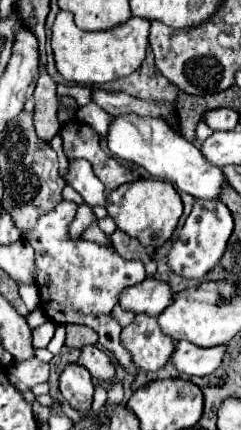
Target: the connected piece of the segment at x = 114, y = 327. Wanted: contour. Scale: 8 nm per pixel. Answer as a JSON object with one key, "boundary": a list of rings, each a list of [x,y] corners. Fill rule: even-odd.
{"boundary":[[[60,201],[52,211],[38,217],[34,229],[24,237],[36,251],[34,257],[34,283],[40,293],[40,305],[46,317],[58,325],[86,325],[98,333],[98,345],[112,353],[114,361],[130,375],[138,375],[138,367],[132,355],[120,345],[120,323],[110,317],[112,307],[124,289],[138,285],[146,279],[144,265],[122,259],[112,247],[102,247],[84,239],[72,239],[68,225],[76,214],[78,205],[72,201]]]}

